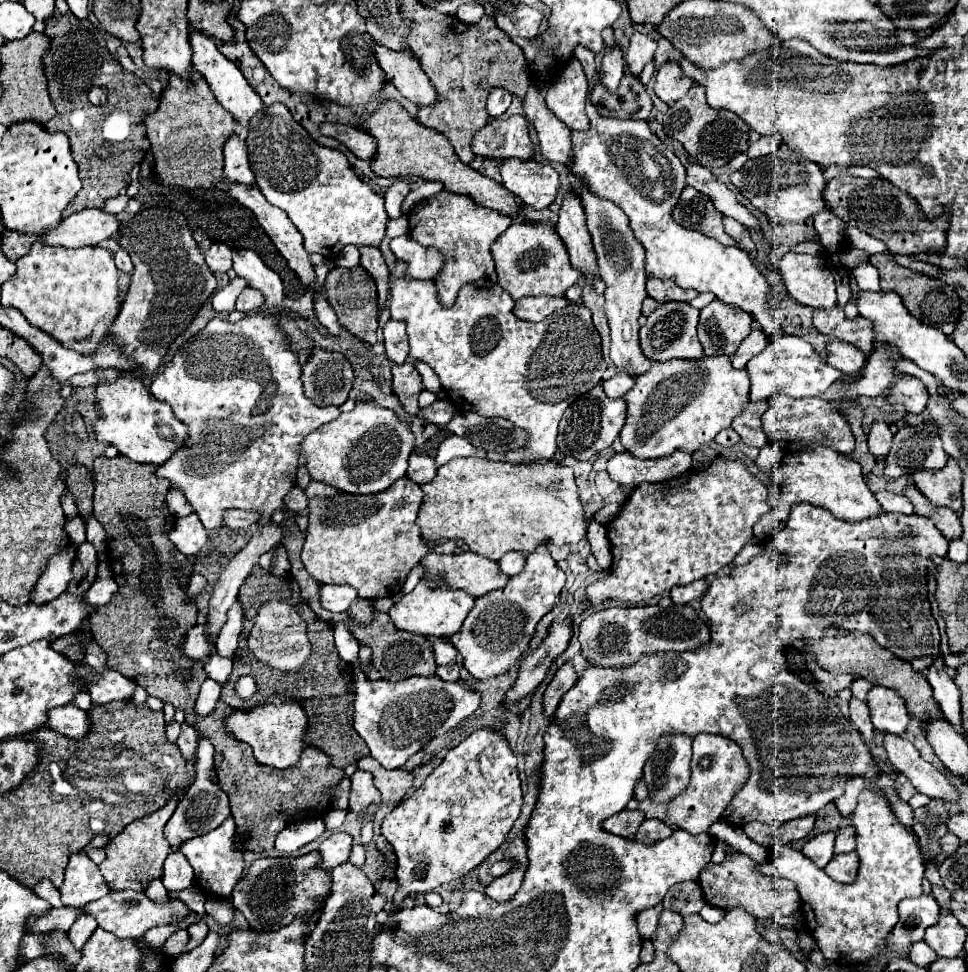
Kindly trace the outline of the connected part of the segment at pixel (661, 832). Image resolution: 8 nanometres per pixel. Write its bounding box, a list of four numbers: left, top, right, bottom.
[634,819,672,845]

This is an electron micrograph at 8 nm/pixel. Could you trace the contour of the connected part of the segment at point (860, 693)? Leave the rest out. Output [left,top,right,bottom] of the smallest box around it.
[850,679,874,701]

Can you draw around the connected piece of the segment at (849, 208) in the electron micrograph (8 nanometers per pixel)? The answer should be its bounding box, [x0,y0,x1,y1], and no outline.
[824,175,950,255]

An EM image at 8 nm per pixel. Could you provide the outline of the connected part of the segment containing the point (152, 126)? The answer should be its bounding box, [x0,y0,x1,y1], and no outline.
[146,73,236,189]

